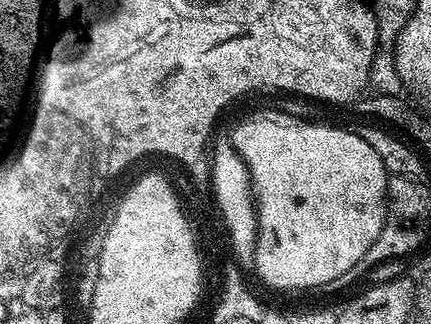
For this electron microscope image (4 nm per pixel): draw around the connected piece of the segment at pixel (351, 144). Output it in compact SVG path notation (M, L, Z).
M278 115L255 116L251 123L241 125L236 129L239 157L245 161L252 182L252 196L255 199L257 220L260 226L259 234L259 269L265 273L277 286L289 286L293 292L300 292L308 288L313 282L329 282L333 274L345 274L348 270L358 269L361 266L363 256L375 240L379 240L379 232L385 227L385 207L387 205L387 171L383 160L375 156L375 148L367 144L367 140L361 139L352 129L338 133L323 124L300 125L294 117L281 119Z

